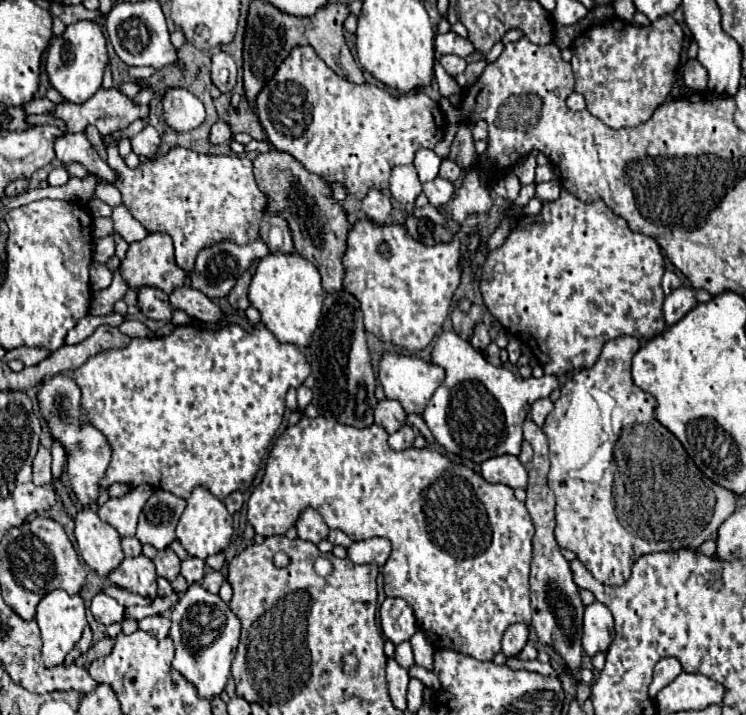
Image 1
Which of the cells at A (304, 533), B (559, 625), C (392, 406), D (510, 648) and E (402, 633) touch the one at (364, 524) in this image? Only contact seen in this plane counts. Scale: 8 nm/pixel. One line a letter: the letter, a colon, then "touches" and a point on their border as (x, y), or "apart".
A: touches (317, 513)
B: touches (530, 561)
C: touches (382, 426)
D: touches (507, 628)
E: touches (409, 605)

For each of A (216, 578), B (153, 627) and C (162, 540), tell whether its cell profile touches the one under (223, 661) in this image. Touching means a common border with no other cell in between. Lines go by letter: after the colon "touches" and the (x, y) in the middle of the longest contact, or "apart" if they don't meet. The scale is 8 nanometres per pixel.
A: touches (207, 589)
B: touches (170, 624)
C: apart

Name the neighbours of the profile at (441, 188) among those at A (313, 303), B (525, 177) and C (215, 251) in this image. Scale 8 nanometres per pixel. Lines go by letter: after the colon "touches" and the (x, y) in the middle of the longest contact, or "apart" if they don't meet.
A: apart
B: apart
C: apart

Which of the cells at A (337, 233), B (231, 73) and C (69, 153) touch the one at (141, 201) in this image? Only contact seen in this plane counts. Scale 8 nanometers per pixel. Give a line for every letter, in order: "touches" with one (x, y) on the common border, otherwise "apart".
A: touches (258, 188)
B: apart
C: touches (113, 171)

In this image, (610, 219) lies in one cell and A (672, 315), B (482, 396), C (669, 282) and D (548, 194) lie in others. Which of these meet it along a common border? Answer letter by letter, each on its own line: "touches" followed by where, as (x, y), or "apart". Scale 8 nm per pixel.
A: touches (662, 311)
B: touches (553, 375)
C: touches (661, 284)
D: touches (556, 199)

